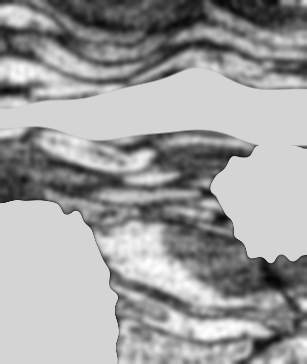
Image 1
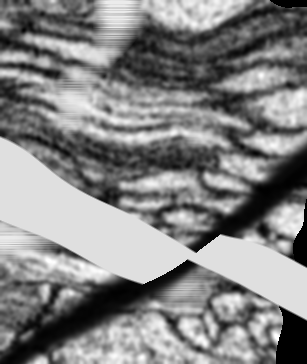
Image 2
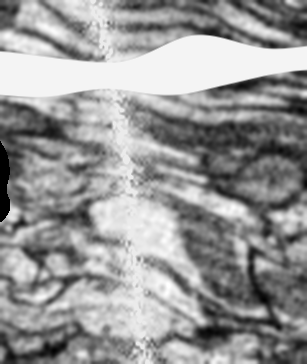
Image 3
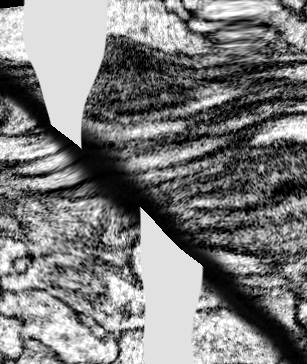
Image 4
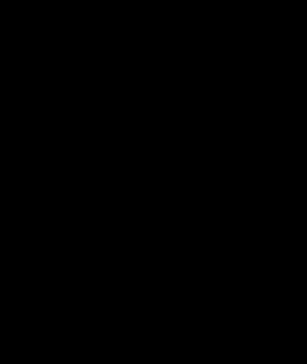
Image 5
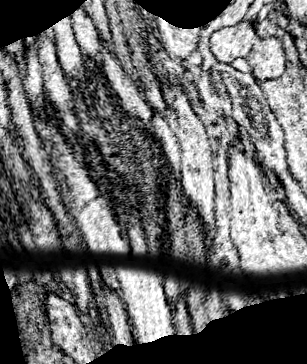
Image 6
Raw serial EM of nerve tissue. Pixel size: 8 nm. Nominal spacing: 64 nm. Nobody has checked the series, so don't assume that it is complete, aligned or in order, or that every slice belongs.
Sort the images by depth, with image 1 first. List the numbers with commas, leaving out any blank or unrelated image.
1, 2, 3, 4, 6

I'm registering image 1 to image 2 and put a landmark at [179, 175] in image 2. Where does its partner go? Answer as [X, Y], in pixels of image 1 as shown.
[172, 179]

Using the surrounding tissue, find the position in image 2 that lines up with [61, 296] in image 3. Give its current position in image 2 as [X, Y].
[179, 336]

